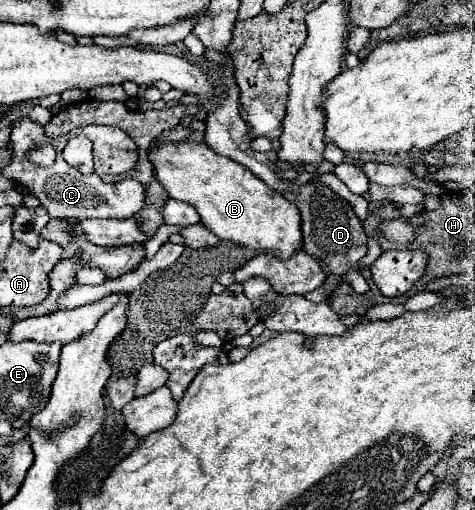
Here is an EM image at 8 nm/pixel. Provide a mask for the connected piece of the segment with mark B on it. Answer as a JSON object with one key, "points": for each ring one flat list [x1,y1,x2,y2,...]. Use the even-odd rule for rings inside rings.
{"points":[[162,143,152,151,150,163,156,169,156,179,164,185,170,197,194,205,200,221,218,239,226,239,278,259,290,259,302,249,300,213,296,205,282,193,268,189,268,185,240,163,218,155,206,143]]}

